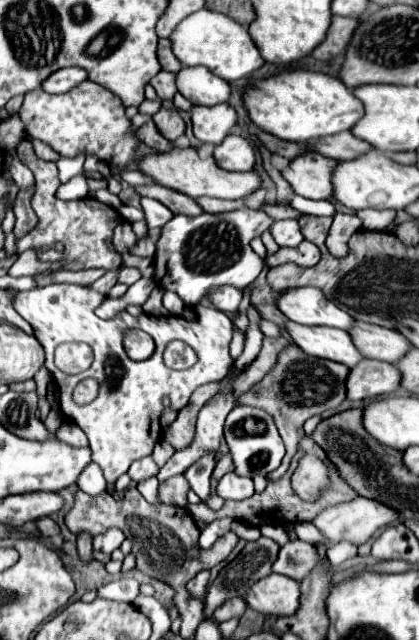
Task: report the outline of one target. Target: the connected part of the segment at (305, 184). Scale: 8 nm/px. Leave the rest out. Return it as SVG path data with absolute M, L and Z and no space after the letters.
M307 152L291 160L283 170L285 180L293 186L295 194L311 200L329 200L333 196L333 172L339 160Z

